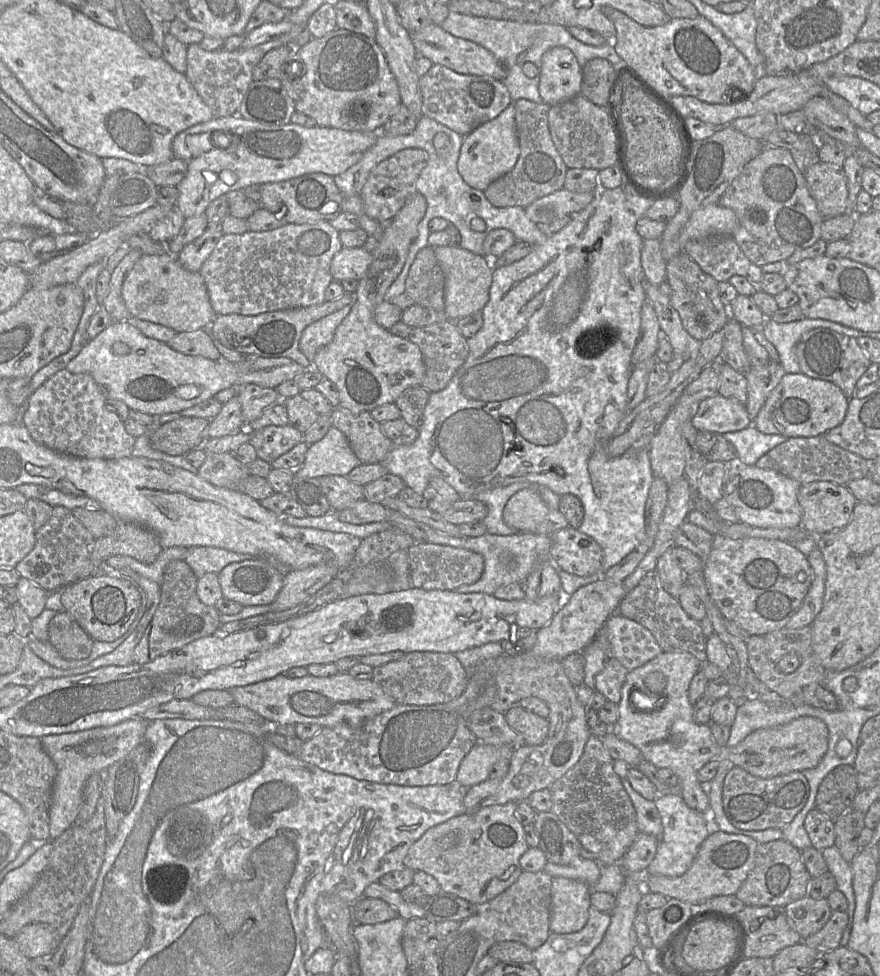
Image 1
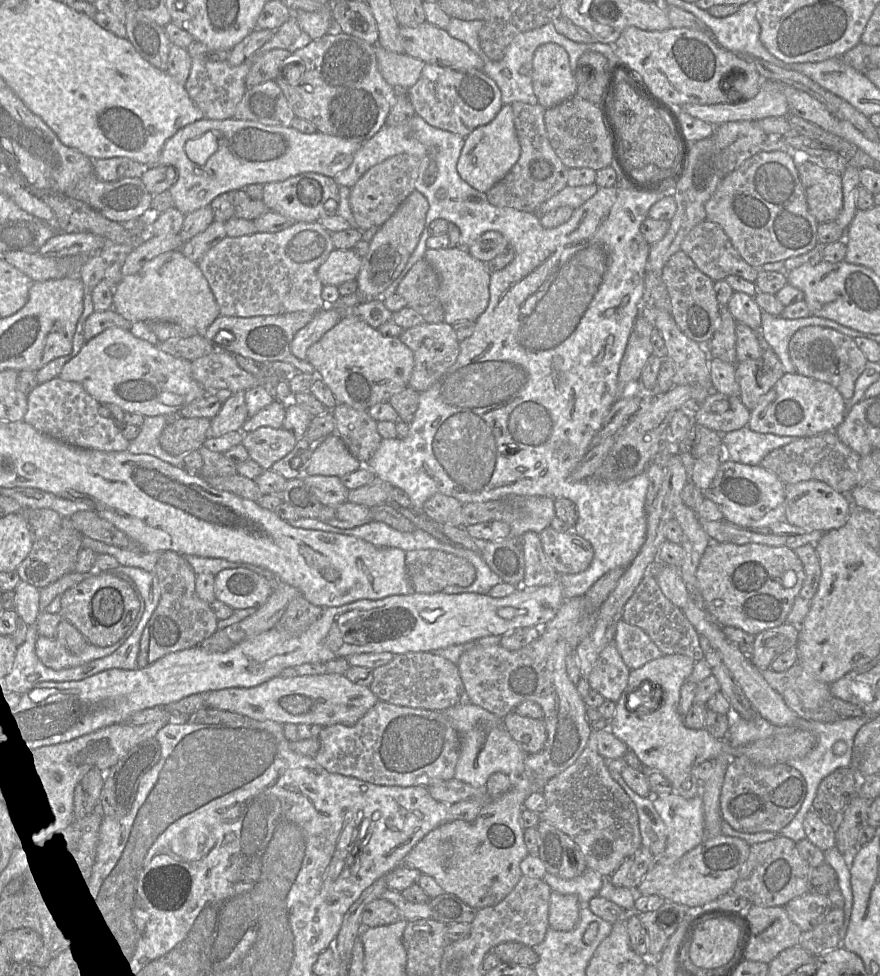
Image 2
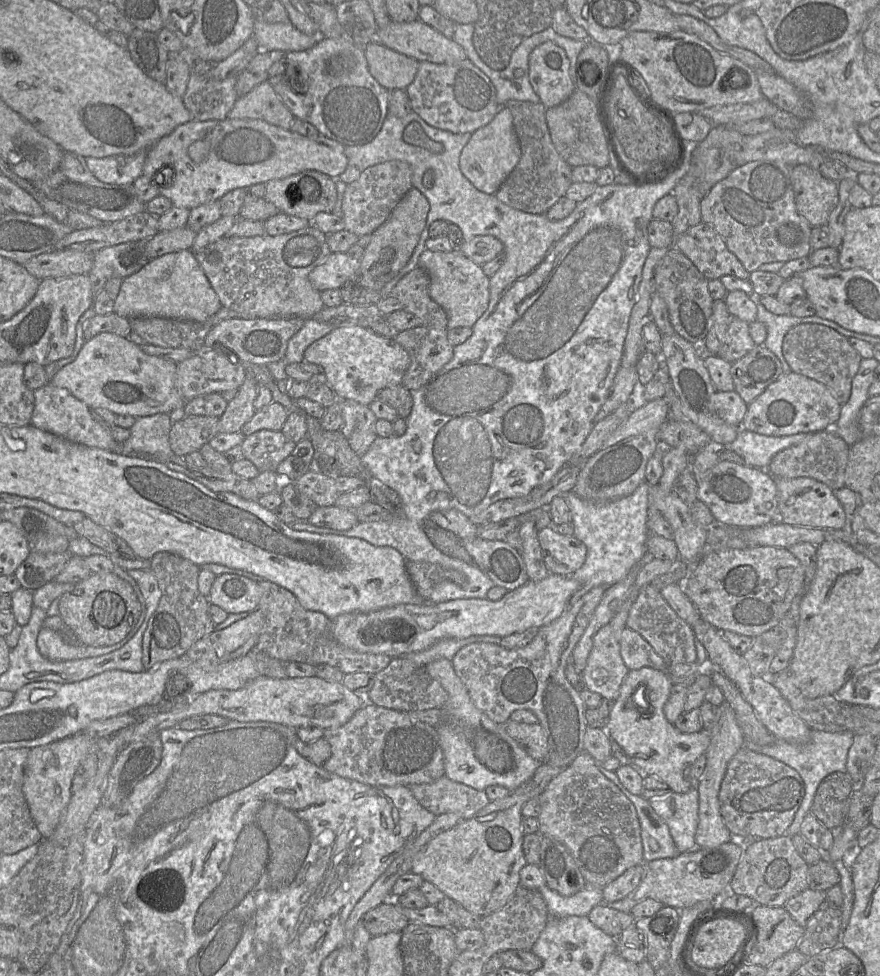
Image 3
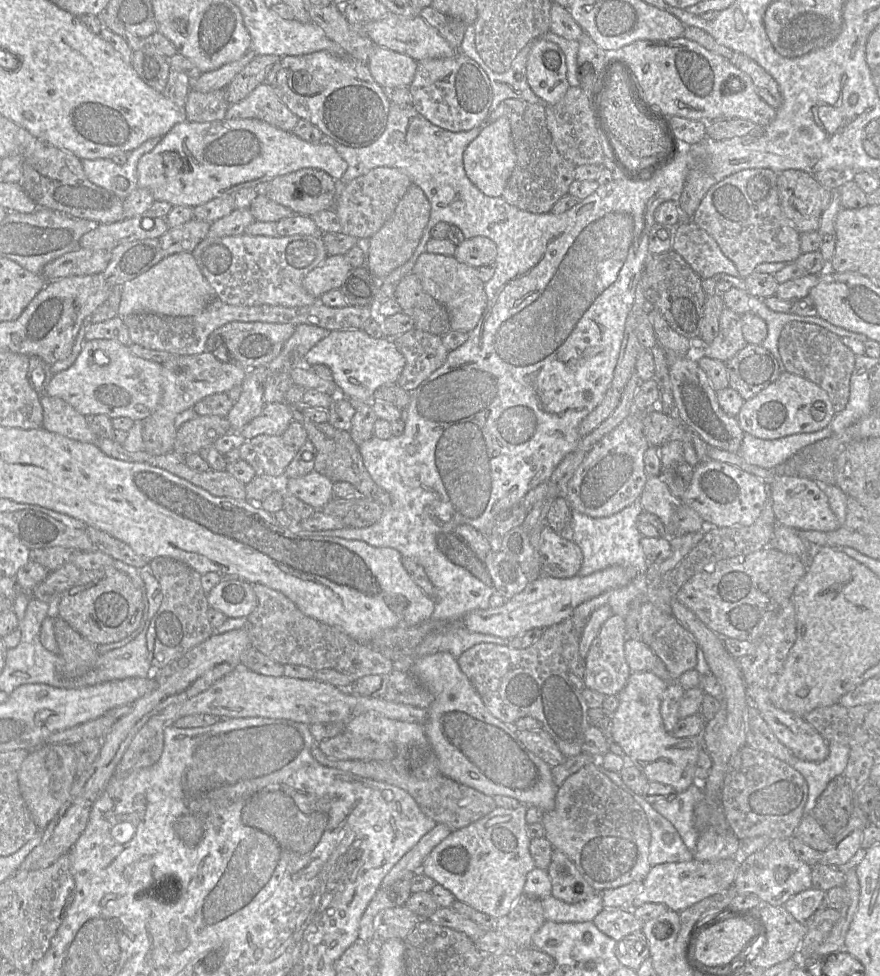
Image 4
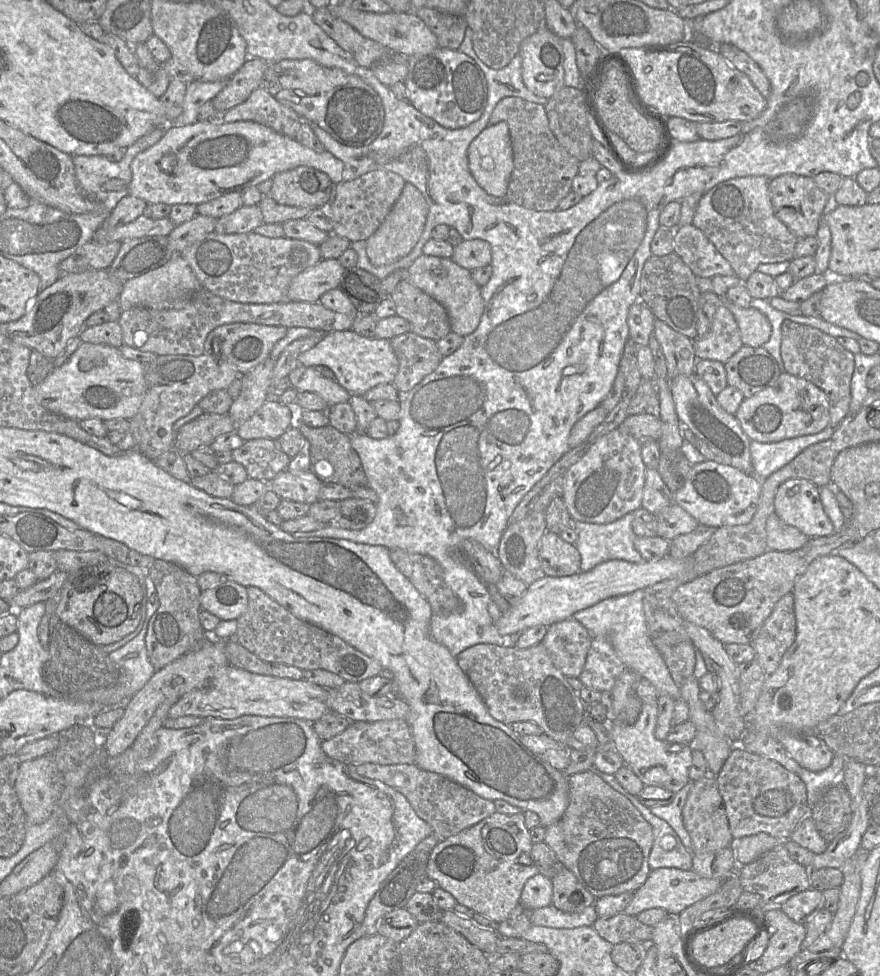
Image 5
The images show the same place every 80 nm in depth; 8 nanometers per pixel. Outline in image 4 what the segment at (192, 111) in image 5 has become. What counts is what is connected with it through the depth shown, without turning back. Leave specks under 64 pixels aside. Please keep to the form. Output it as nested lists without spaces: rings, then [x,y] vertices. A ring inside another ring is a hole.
[[[248,50],[239,60],[225,64],[220,68],[202,73],[201,76],[191,82],[191,89],[199,92],[210,92],[218,89],[226,89],[235,76],[255,57]]]

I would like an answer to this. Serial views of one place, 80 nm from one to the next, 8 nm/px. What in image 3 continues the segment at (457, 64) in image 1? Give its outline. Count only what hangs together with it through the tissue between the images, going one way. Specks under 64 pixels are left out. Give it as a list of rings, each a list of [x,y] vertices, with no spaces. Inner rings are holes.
[[[419,19],[405,23],[390,21],[386,27],[377,30],[376,41],[418,62],[428,61],[435,64],[451,65],[467,59],[463,48],[459,44],[453,39],[446,38],[443,34]]]

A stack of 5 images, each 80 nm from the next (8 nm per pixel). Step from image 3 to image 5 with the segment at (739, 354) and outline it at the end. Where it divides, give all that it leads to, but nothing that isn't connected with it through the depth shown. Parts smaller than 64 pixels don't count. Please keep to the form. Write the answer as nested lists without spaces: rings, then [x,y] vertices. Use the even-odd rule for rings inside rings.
[[[720,305],[710,330],[696,338],[693,345],[697,358],[727,362],[743,346],[738,324],[731,311]]]

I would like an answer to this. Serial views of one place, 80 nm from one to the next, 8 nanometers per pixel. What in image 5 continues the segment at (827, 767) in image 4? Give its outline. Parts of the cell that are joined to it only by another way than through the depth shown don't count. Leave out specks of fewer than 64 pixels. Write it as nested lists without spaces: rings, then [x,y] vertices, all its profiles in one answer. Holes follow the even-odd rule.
[[[834,755],[830,766],[819,772],[812,772],[802,768],[798,776],[805,783],[807,790],[807,803],[811,808],[822,796],[824,791],[839,781],[846,763],[844,757]]]

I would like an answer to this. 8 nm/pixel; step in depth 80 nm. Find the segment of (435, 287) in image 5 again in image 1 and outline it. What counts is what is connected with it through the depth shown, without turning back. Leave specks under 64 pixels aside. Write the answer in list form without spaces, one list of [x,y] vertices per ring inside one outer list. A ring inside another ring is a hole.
[[[433,247],[435,257],[445,275],[444,304],[448,320],[456,322],[462,317],[482,311],[489,300],[493,263],[486,256],[469,250],[451,247]]]

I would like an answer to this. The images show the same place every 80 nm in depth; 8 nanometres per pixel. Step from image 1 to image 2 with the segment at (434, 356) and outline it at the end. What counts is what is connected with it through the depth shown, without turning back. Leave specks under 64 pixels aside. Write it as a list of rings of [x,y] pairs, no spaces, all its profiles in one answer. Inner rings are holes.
[[[424,323],[404,330],[399,339],[414,354],[414,368],[409,380],[409,387],[422,392],[431,387],[457,360],[460,342],[453,326],[446,323]]]

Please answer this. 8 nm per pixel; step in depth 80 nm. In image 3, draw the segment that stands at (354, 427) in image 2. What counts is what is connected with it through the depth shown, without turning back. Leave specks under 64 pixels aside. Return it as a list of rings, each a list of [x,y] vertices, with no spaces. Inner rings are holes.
[[[351,399],[341,400],[343,400],[344,425],[340,431],[355,453],[361,457],[378,437],[375,431],[375,423],[378,418],[368,405],[363,405]]]

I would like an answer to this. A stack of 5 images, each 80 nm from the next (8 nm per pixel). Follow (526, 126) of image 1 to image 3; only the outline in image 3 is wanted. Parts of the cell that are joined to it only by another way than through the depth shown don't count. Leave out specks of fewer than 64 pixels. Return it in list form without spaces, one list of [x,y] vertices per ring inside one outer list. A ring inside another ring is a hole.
[[[509,100],[506,105],[513,116],[521,157],[518,164],[494,194],[496,198],[514,208],[530,214],[545,214],[572,184],[572,167],[556,150],[546,122],[546,107],[541,103]]]

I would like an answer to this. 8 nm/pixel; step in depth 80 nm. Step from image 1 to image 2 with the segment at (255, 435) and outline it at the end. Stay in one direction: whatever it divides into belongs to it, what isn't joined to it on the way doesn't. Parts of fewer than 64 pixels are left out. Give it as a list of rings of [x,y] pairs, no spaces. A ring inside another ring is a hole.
[[[259,427],[253,432],[243,433],[242,444],[249,457],[257,462],[263,470],[285,457],[293,450],[298,439],[285,428]]]

